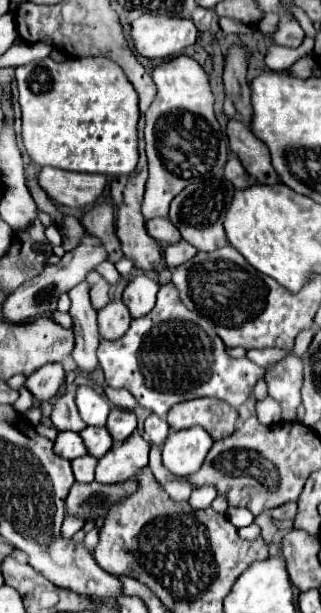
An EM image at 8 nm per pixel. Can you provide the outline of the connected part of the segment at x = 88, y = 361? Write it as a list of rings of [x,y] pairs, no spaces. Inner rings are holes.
[[[86,281],[78,283],[68,291],[72,307],[72,331],[76,337],[76,347],[72,357],[82,371],[92,371],[98,365],[96,349],[98,349],[98,325],[96,325],[96,309],[90,303],[90,285]]]

